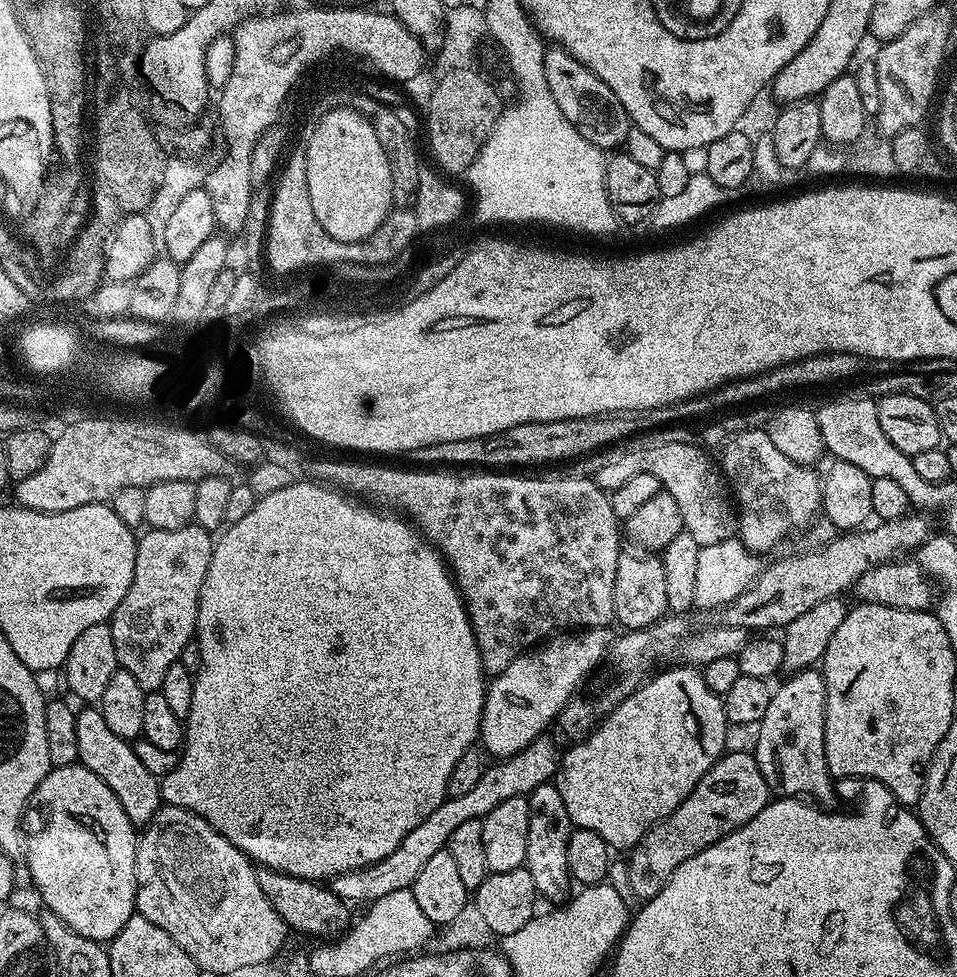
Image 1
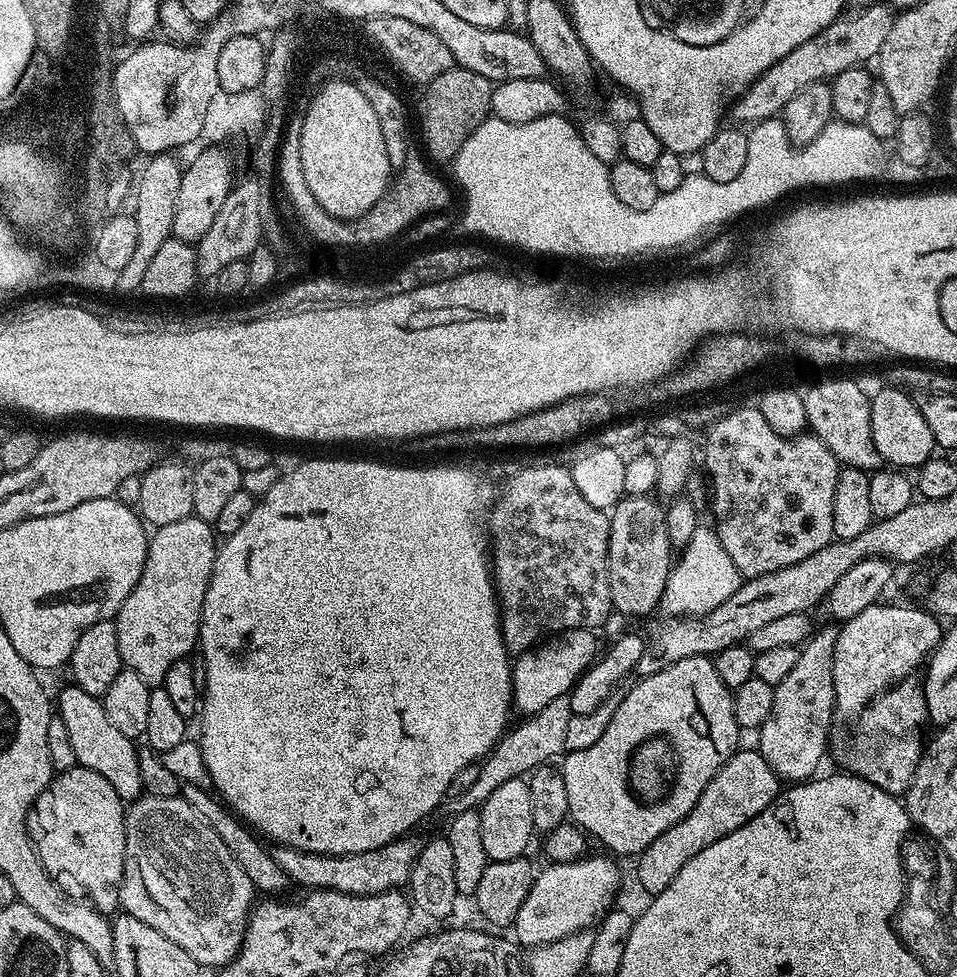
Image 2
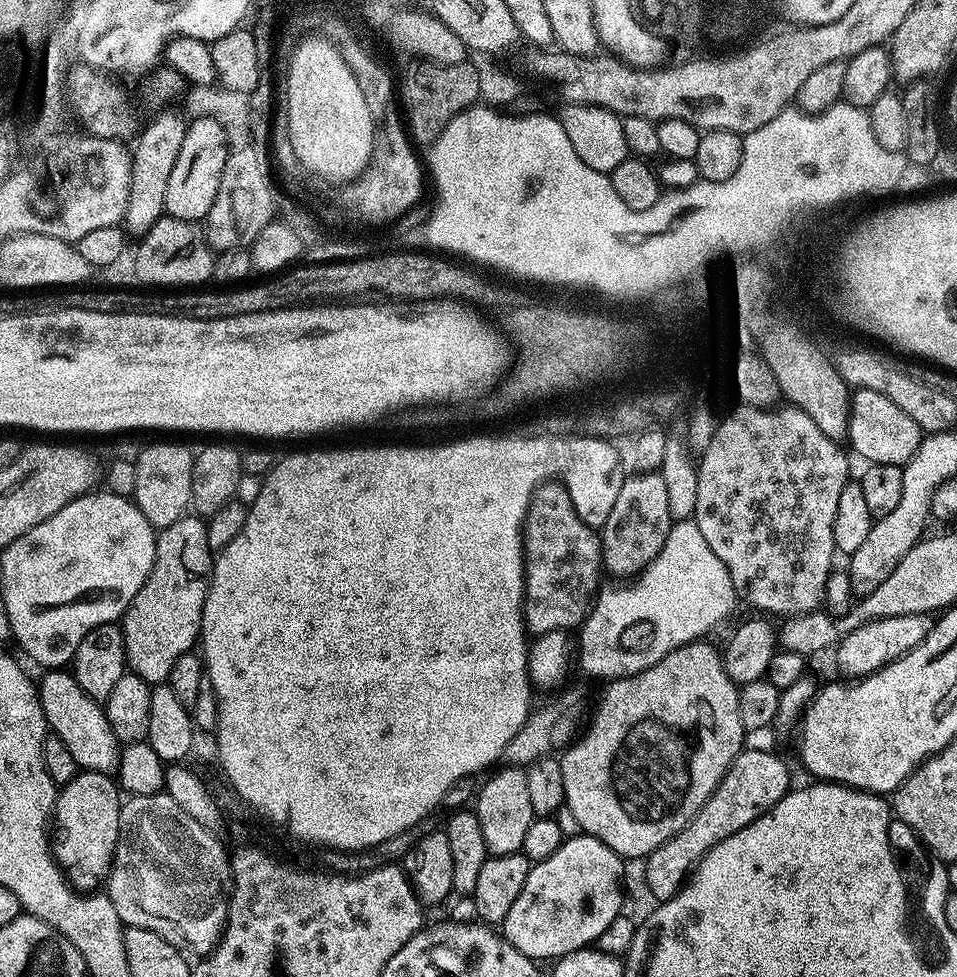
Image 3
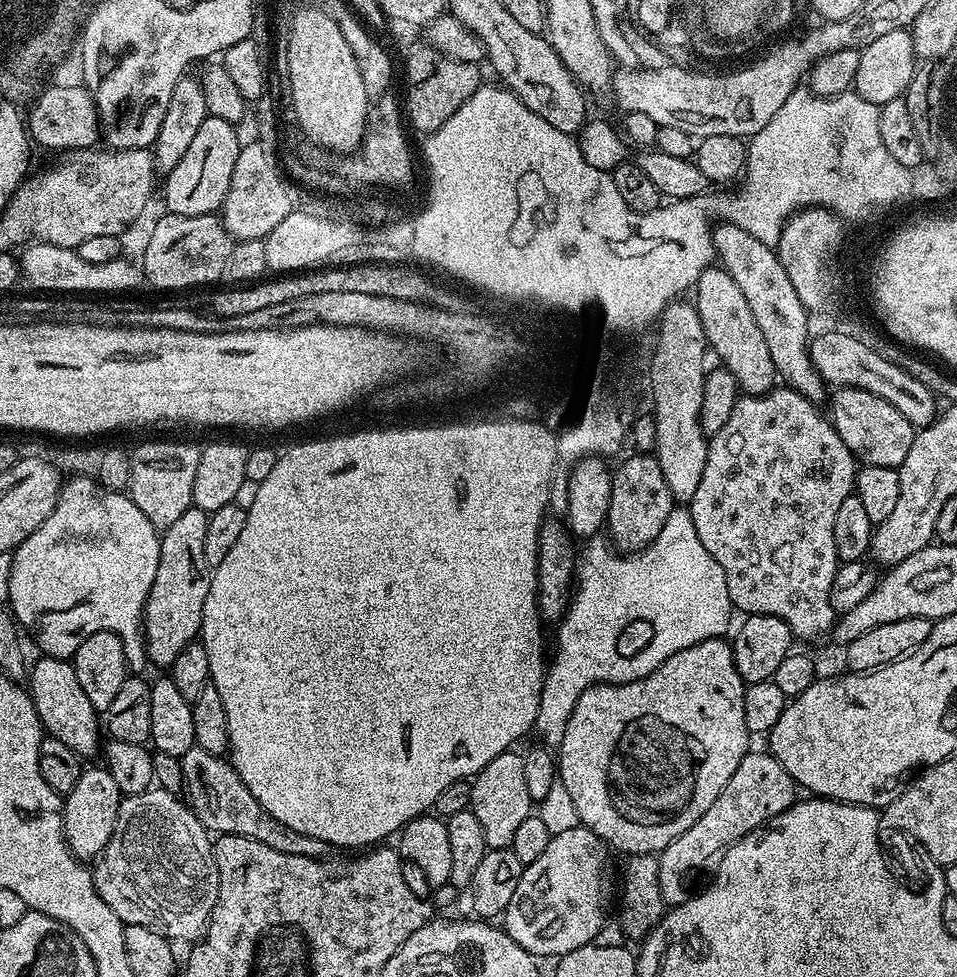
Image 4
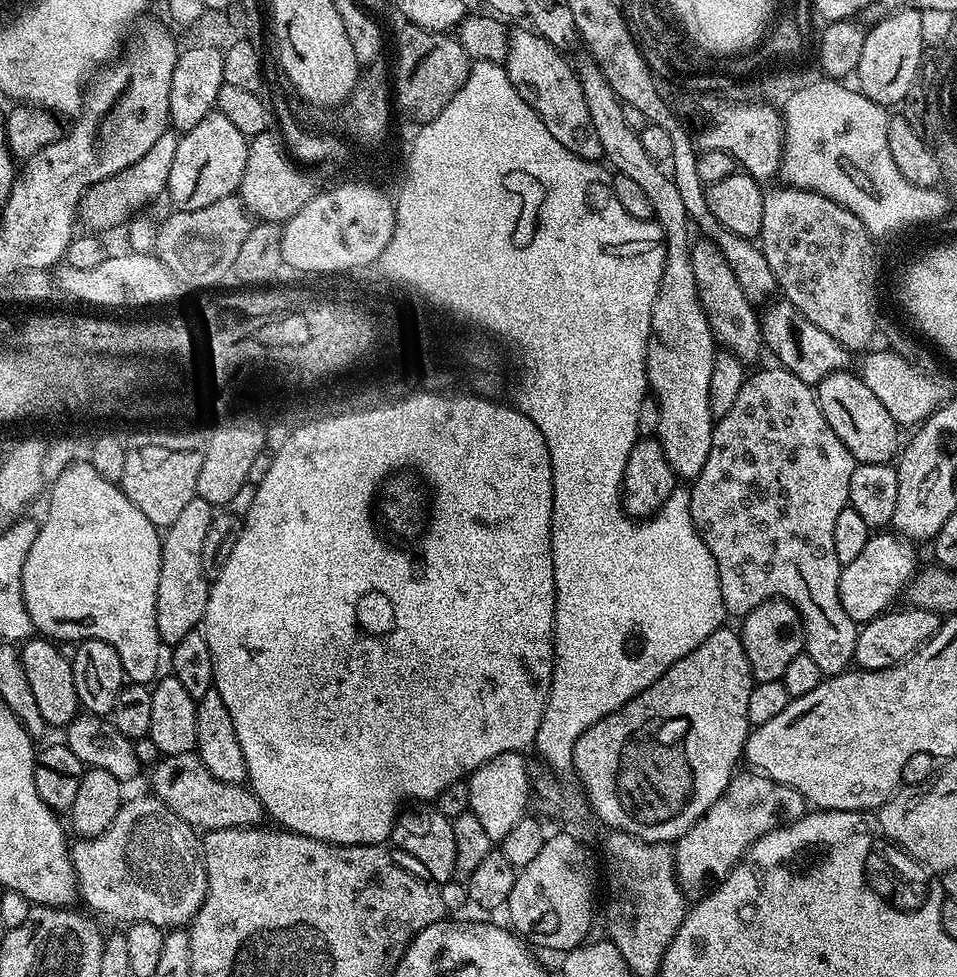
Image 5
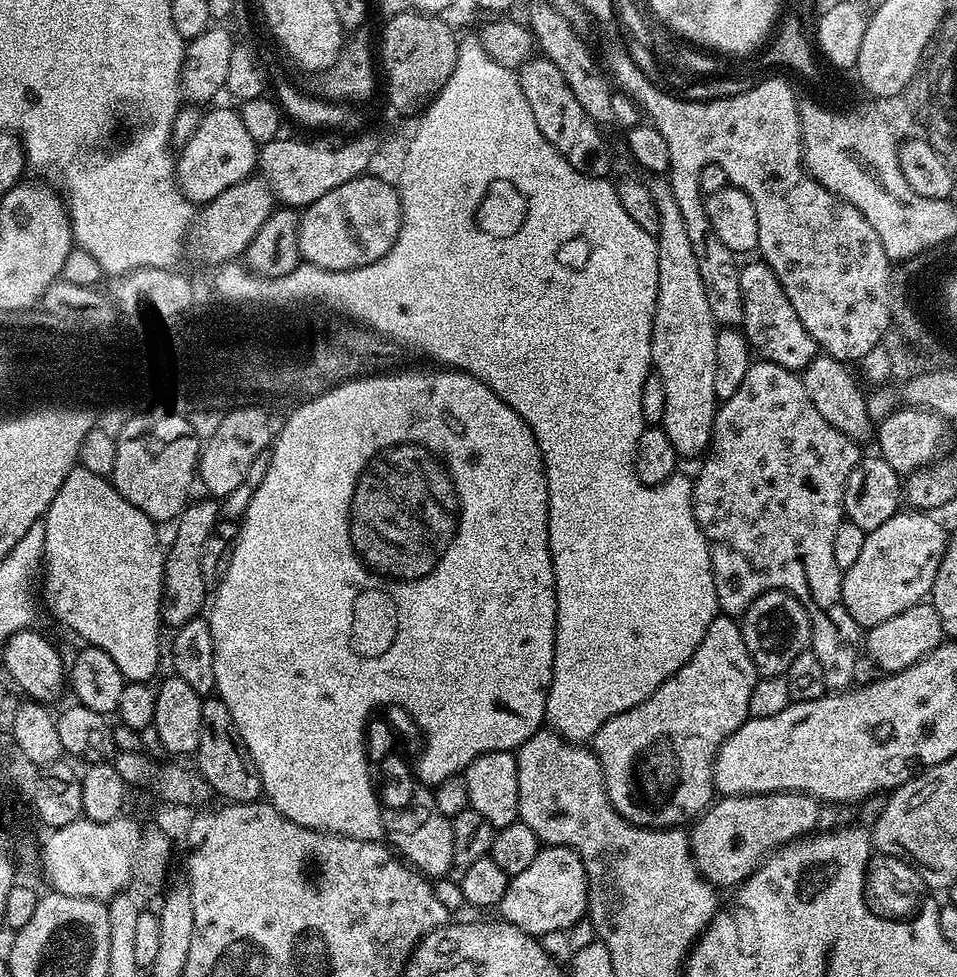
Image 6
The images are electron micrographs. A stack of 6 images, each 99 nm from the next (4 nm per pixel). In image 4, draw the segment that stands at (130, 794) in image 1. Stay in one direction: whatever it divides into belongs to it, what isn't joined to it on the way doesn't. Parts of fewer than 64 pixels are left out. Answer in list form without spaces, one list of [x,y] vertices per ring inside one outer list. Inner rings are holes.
[[[41,655],[39,659],[40,661],[30,668],[30,680],[32,676],[30,695],[43,731],[58,738],[58,742],[70,746],[70,750],[74,750],[82,758],[94,755],[99,748],[101,751],[102,720],[90,698],[86,698],[85,692],[82,691],[72,663],[46,655]]]

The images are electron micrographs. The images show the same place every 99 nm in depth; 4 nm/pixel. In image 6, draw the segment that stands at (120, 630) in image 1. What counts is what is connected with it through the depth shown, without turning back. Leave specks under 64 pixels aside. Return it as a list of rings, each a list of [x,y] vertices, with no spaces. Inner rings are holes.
[[[193,499],[185,504],[184,511],[174,524],[176,533],[172,536],[172,545],[167,545],[166,548],[164,592],[160,595],[160,619],[167,627],[169,624],[169,629],[172,630],[197,619],[206,608],[206,589],[202,578],[202,546],[206,546],[210,530],[214,530],[214,526],[222,519],[222,508],[215,499],[203,499]]]

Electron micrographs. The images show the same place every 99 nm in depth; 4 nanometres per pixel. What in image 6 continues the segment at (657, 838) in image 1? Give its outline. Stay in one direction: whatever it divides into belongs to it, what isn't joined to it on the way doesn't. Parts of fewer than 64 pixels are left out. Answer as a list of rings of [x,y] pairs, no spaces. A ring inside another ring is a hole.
[[[762,792],[717,799],[696,817],[690,828],[696,868],[717,889],[735,889],[773,850],[815,833],[819,807],[816,797],[807,792]]]

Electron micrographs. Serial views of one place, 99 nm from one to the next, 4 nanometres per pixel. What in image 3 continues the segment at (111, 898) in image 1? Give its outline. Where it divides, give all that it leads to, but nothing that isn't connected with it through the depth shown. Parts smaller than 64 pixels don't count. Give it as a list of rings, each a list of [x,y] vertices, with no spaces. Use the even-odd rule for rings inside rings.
[[[77,771],[75,778],[63,785],[56,797],[51,845],[57,864],[65,869],[77,868],[88,876],[107,877],[120,833],[121,803],[122,792],[113,777],[101,772]]]

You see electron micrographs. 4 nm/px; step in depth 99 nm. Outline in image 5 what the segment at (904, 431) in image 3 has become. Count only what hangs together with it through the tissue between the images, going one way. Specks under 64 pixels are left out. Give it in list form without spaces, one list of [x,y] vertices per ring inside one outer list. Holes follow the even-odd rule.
[[[852,370],[832,372],[815,385],[814,391],[826,422],[830,422],[830,430],[842,438],[857,464],[887,464],[897,459],[902,448],[901,425],[878,400],[867,379],[859,380]]]

